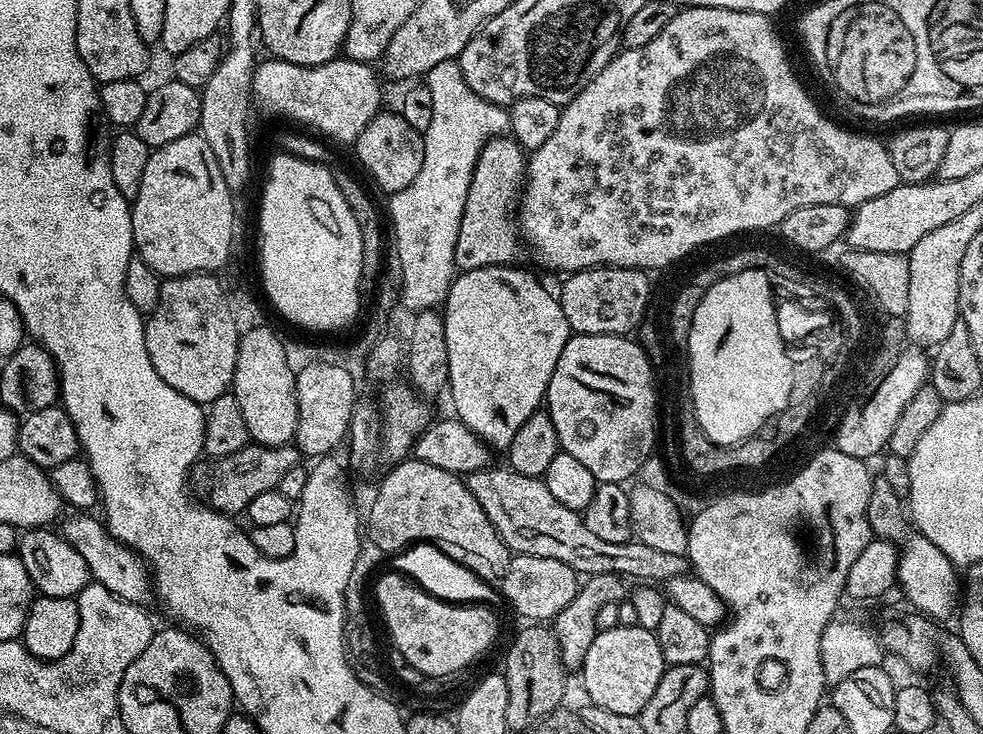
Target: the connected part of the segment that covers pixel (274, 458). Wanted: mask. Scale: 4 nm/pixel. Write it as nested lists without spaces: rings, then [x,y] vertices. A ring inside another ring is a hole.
[[[249,442],[242,450],[234,450],[234,454],[197,463],[190,473],[190,488],[209,508],[225,514],[243,513],[258,494],[277,491],[282,474],[301,463],[302,453],[295,443],[262,446]]]

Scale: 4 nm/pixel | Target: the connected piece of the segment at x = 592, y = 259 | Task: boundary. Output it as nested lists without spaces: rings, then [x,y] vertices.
[[[681,7],[666,24],[666,30],[662,30],[662,34],[658,34],[658,38],[654,38],[650,42],[646,42],[646,46],[638,46],[637,48],[624,48],[617,52],[606,67],[602,70],[602,74],[598,74],[586,86],[586,90],[582,90],[578,95],[569,102],[563,105],[560,117],[558,118],[558,127],[554,130],[554,134],[550,136],[538,148],[534,150],[526,160],[526,179],[524,182],[524,190],[520,197],[518,205],[518,228],[522,233],[523,239],[530,247],[536,251],[536,256],[548,268],[557,268],[563,274],[571,274],[580,272],[583,268],[598,268],[607,266],[610,268],[643,268],[645,270],[653,270],[652,268],[668,268],[671,264],[679,262],[683,256],[688,256],[695,250],[699,244],[712,244],[715,240],[724,240],[727,236],[732,236],[735,232],[752,232],[755,228],[772,228],[775,229],[782,223],[790,214],[794,214],[794,210],[802,210],[806,206],[822,206],[823,204],[840,204],[843,208],[849,210],[855,209],[856,205],[862,202],[870,202],[870,198],[878,198],[878,194],[886,194],[886,190],[894,190],[896,185],[901,183],[898,170],[894,170],[894,162],[890,158],[887,147],[883,143],[879,144],[872,136],[859,136],[856,132],[851,132],[848,128],[839,128],[832,120],[827,120],[820,113],[820,108],[814,101],[808,97],[808,92],[802,85],[796,81],[796,76],[792,73],[792,64],[788,61],[788,56],[784,53],[784,44],[780,41],[780,36],[776,33],[776,28],[771,24],[769,17],[763,12],[743,12],[742,10],[722,10],[721,8],[685,8]]]

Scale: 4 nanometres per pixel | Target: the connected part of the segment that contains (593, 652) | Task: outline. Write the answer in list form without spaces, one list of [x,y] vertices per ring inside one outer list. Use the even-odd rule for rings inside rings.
[[[621,626],[605,632],[597,631],[584,659],[584,692],[589,696],[587,699],[602,706],[602,710],[639,716],[646,702],[650,702],[650,694],[658,690],[658,682],[665,667],[662,650],[658,646],[653,629]]]

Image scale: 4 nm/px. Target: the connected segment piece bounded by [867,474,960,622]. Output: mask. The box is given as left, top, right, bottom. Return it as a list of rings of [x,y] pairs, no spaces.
[[[883,474],[873,477],[867,503],[867,521],[870,522],[873,535],[877,539],[891,540],[899,548],[897,583],[911,604],[917,607],[915,609],[938,622],[944,622],[951,613],[953,615],[960,602],[957,567],[934,542],[930,542],[922,533],[916,531],[904,513],[904,502],[897,498]]]

